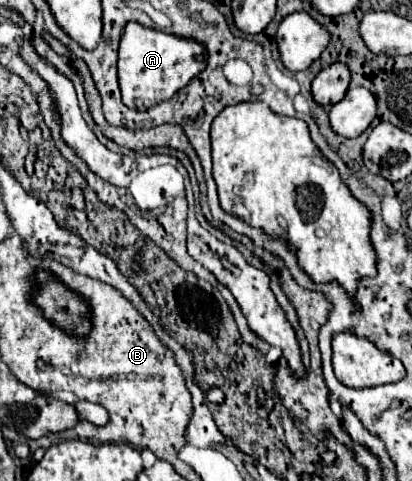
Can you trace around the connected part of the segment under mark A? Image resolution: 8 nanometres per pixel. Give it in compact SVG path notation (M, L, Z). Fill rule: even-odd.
M131 21L123 29L119 45L117 75L119 75L121 99L129 109L145 111L149 107L155 107L171 99L195 75L199 75L205 69L205 65L207 65L205 47L201 43L167 35L163 31L155 31Z

